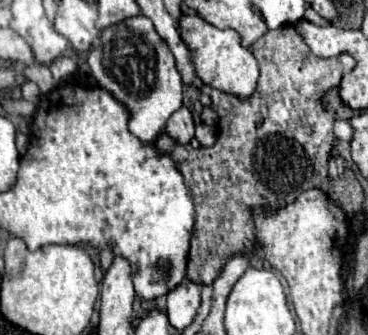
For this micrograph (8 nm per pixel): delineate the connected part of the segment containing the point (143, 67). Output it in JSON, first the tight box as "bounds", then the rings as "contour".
{"bounds":[88,16,182,144],"contour":[[[134,16],[134,18],[126,18],[106,30],[102,30],[100,44],[88,54],[88,66],[90,66],[90,72],[96,78],[98,86],[108,90],[128,110],[130,132],[140,142],[154,144],[160,138],[160,134],[166,130],[168,118],[182,106],[182,80],[176,70],[174,56],[172,56],[168,44],[154,30],[154,24],[146,16]]]}

